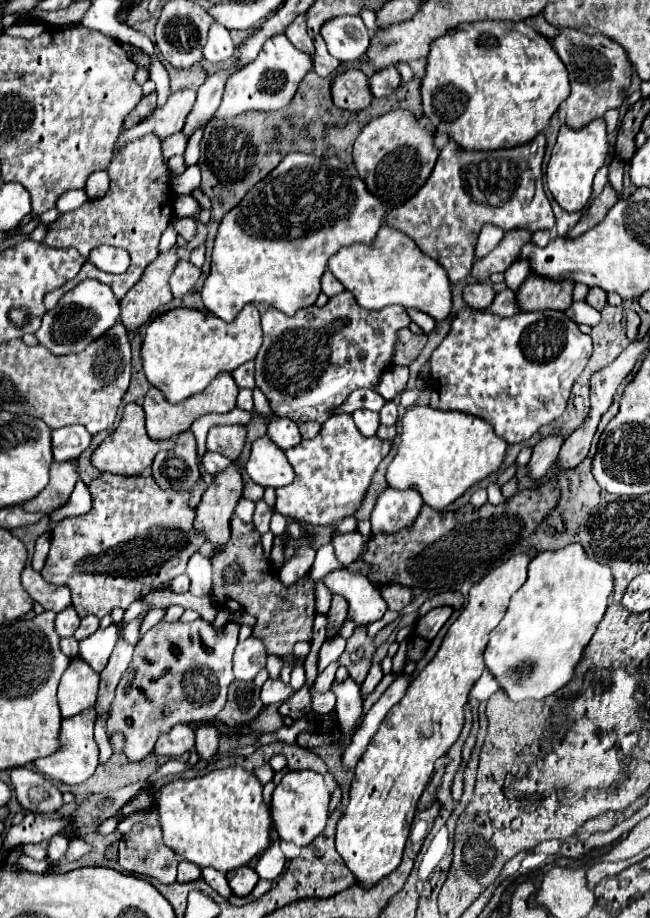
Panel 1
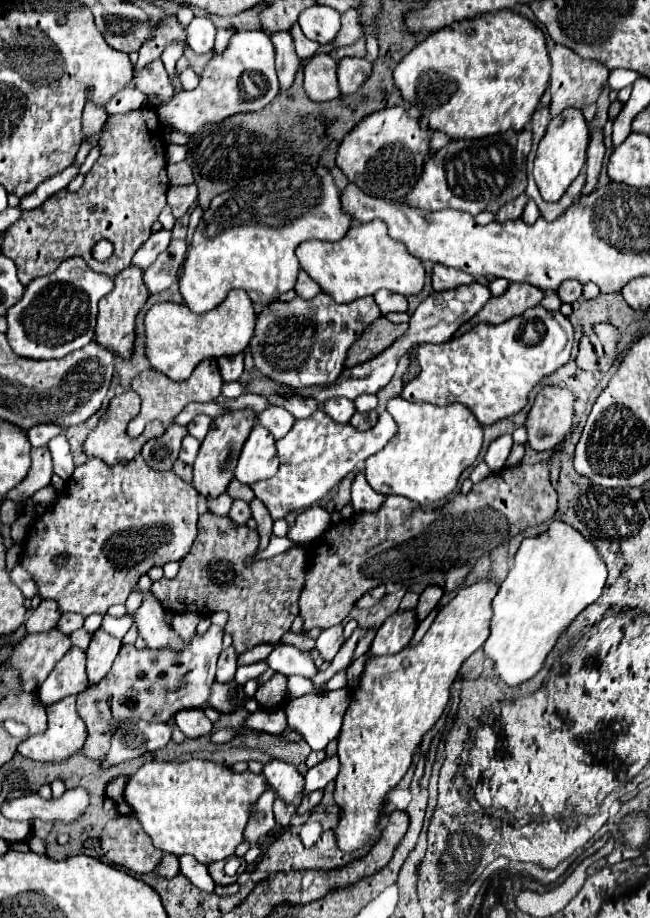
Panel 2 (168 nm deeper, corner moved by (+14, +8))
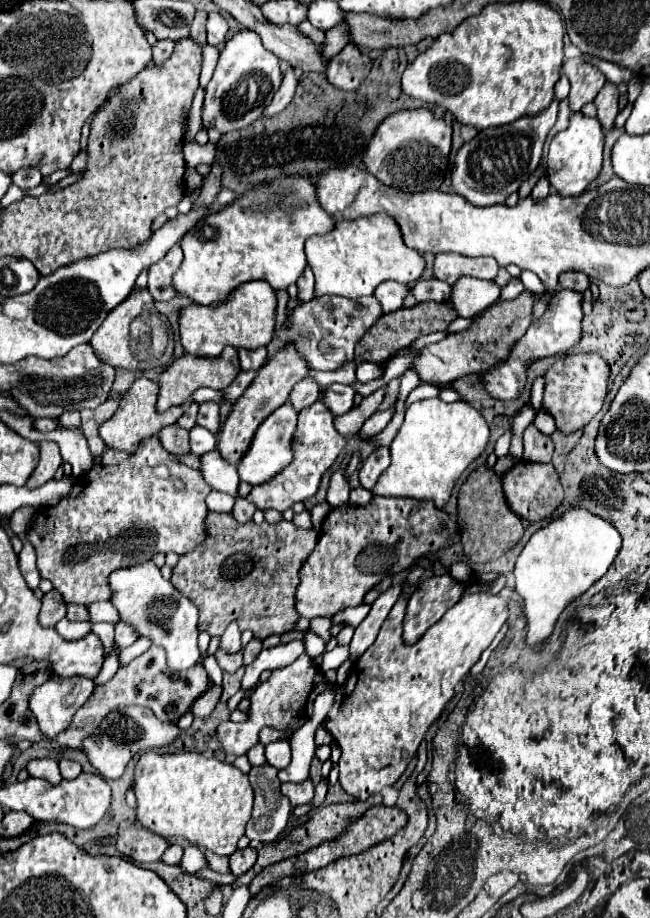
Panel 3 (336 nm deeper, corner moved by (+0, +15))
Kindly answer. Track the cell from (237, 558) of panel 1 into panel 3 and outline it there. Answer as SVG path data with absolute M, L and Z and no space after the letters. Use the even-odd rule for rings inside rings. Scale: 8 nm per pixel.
M208 513L204 525L208 533L204 541L206 551L204 545L198 545L198 549L194 549L192 553L180 555L170 579L172 585L198 607L200 631L208 631L212 637L218 637L224 633L230 621L238 621L242 631L250 629L258 639L266 639L272 633L292 631L294 623L298 621L298 613L294 607L298 571L308 555L314 551L318 533L314 529L298 529L294 523L288 521L280 521L278 525L270 525L266 521L262 525L256 525L254 521L250 521L240 525L230 513Z

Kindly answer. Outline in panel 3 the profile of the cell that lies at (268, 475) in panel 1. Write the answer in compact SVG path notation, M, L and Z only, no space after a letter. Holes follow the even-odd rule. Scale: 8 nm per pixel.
M290 403L278 407L274 413L270 413L262 421L262 425L254 433L254 439L252 439L248 451L244 453L244 457L238 463L240 481L246 481L250 485L262 485L262 483L270 481L272 477L276 477L276 473L280 473L280 469L290 465L290 461L294 457L292 441L294 441L294 433L296 433L296 421L298 421L298 411L292 409Z

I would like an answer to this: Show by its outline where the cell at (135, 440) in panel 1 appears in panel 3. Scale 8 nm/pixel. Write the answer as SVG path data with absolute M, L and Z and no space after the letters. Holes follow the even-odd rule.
M138 377L132 383L132 387L122 395L118 411L106 423L102 423L102 427L100 427L100 437L104 439L106 447L110 447L110 449L122 449L122 451L132 453L134 449L138 449L138 445L140 445L142 439L148 439L152 435L156 435L162 427L176 423L176 419L184 413L184 407L178 405L178 407L166 409L164 413L158 413L156 411L158 389L160 389L158 383L150 381L146 377Z

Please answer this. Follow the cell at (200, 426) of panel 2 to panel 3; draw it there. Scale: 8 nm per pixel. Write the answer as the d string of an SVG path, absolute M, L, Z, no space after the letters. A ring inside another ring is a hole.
M206 401L206 403L200 403L198 407L200 409L198 409L196 423L200 427L206 427L210 433L216 433L218 431L218 423L220 423L220 419L218 419L218 403Z

